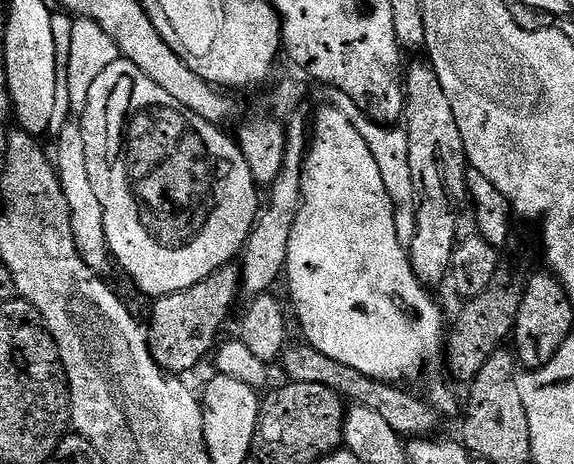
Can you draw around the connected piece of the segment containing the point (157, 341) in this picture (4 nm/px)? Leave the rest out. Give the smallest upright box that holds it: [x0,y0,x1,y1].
[147,263,241,375]

